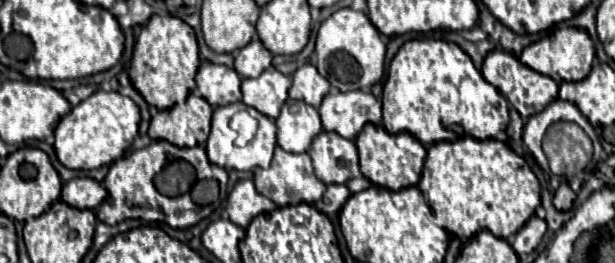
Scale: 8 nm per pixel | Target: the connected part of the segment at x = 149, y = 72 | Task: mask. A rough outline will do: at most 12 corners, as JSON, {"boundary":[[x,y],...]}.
{"boundary":[[152,16],[130,80],[150,106],[184,102],[200,64],[194,30]]}

